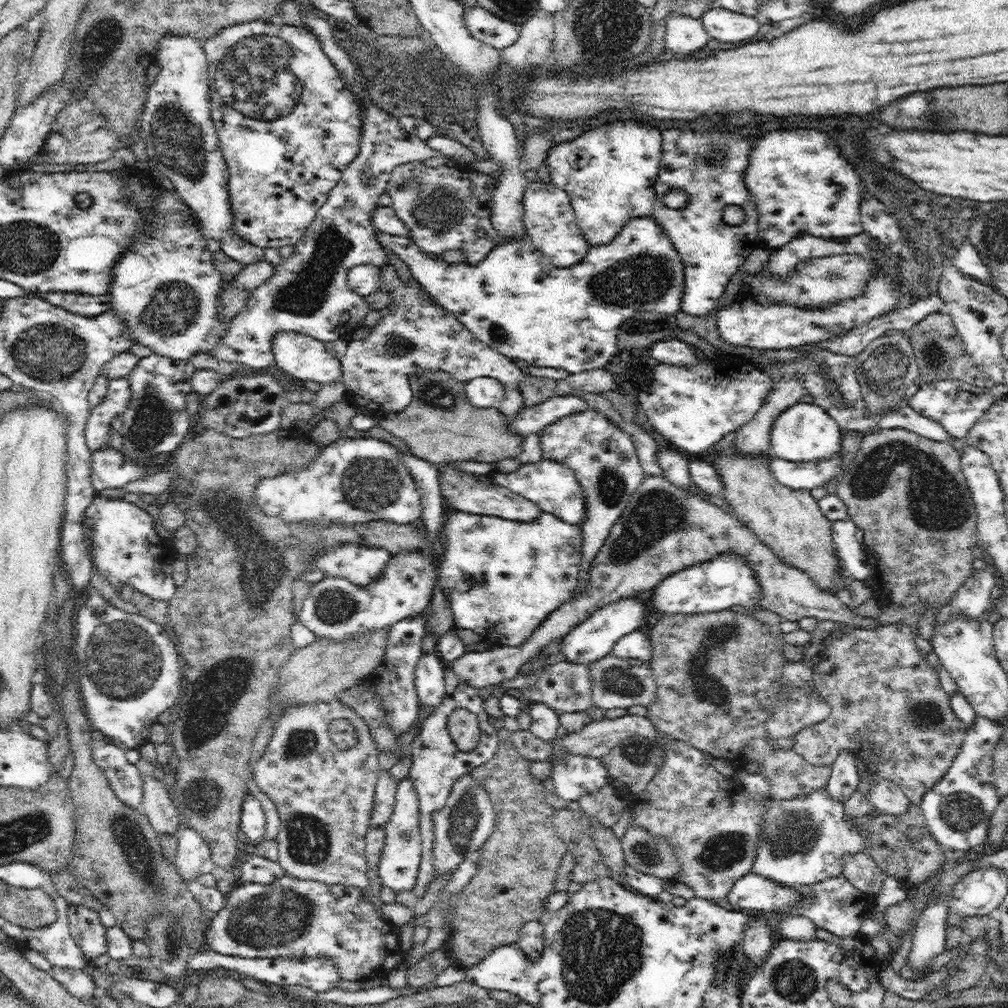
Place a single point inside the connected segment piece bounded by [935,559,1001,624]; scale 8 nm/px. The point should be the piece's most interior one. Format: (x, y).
(972, 599)

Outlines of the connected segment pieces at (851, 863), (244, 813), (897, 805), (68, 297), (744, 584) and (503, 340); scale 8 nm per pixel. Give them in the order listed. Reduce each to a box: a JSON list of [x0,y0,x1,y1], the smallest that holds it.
[[843,850,887,898],[240,792,266,845],[868,781,909,816],[43,292,112,317],[646,551,760,614],[376,216,685,374]]

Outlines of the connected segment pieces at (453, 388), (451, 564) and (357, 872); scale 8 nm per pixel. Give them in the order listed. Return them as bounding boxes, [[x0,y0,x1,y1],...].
[[378,371,522,464],[437,510,583,646],[253,699,379,900]]

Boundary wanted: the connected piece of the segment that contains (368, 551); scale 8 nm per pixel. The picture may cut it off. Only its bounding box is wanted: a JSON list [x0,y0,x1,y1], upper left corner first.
[313,543,390,586]

